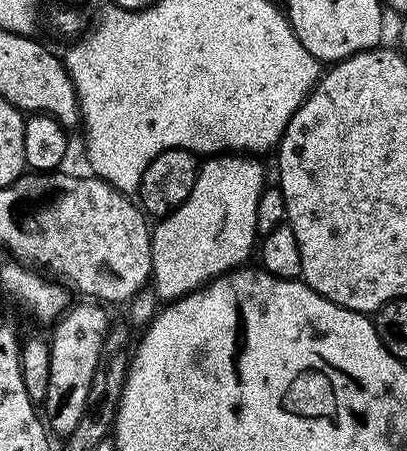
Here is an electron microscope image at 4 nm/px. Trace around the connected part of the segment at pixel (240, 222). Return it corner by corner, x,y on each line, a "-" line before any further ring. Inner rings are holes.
215,154
203,159
195,186
187,200
153,225
150,234
152,287
159,301
179,300
181,296
195,292
217,276
243,267
249,261
246,259
255,255
256,241
259,239
256,206
260,206
260,194
268,184
266,168
258,160
261,159
250,154

